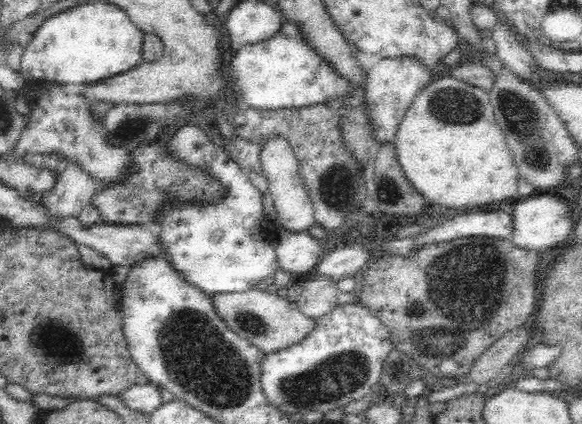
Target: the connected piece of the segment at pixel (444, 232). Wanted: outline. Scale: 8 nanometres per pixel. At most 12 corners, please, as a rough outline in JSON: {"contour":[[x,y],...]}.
{"contour":[[504,211],[452,214],[422,236],[438,244],[470,235],[509,238]]}

